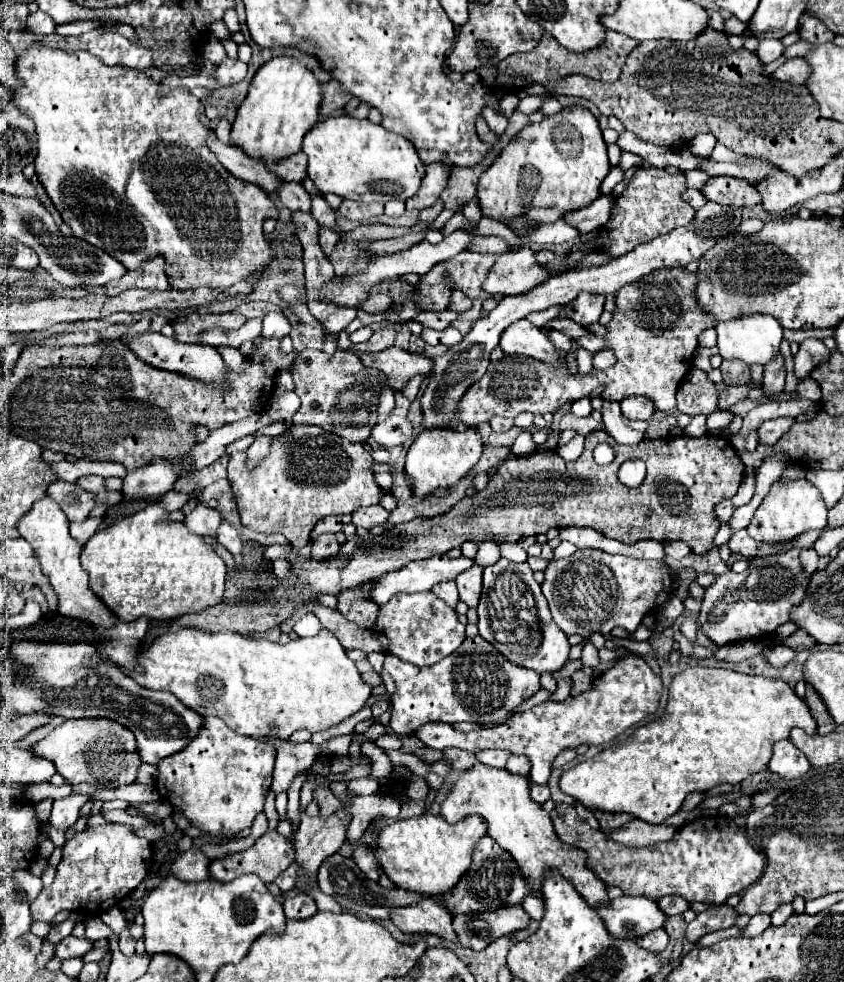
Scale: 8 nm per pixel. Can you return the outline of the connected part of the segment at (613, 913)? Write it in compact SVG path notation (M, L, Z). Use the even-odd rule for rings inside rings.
M621 895L611 899L607 905L597 905L595 909L609 931L615 937L637 939L653 929L663 927L665 915L659 911L657 903L647 897L629 897Z

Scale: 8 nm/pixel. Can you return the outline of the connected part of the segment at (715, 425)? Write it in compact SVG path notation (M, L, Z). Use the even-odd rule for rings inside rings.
M717 409L717 411L713 411L713 413L707 417L707 427L709 427L709 429L723 429L723 427L727 427L727 425L732 422L733 418L734 414L731 411L721 411L721 409Z

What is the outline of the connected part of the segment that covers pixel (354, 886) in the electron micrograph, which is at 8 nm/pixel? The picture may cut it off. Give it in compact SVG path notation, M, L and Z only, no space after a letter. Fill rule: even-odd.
M333 853L329 855L321 867L319 867L319 875L317 875L317 883L319 883L319 889L327 895L331 895L345 911L353 913L353 915L359 915L359 917L369 917L369 919L375 919L375 921L385 921L391 917L391 909L395 907L409 907L409 905L415 905L423 899L429 899L431 895L425 895L425 893L417 893L417 891L407 891L403 887L397 887L393 885L391 889L379 885L377 881L371 881L365 877L365 873L355 865L353 859L349 857L343 857L339 853Z

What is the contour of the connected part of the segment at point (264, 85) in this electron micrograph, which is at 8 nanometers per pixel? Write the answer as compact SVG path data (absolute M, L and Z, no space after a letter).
M279 55L267 61L253 77L249 93L237 111L237 121L231 129L231 141L249 157L275 161L289 157L301 149L305 133L319 121L321 83L293 55Z

